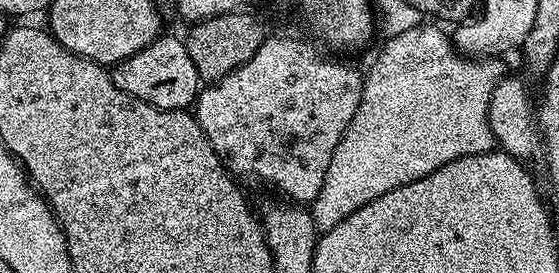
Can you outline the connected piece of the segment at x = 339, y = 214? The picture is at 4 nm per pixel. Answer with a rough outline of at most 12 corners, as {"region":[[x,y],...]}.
{"region":[[415,23],[378,51],[311,203],[324,231],[494,148],[507,69]]}

